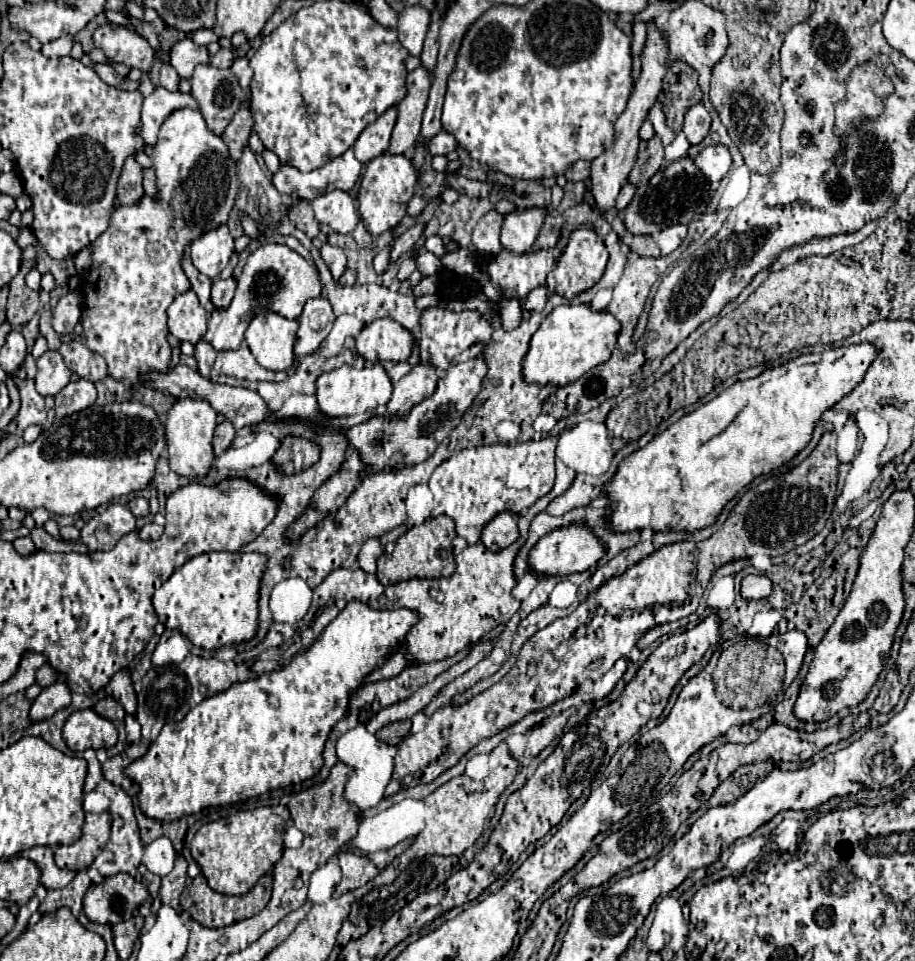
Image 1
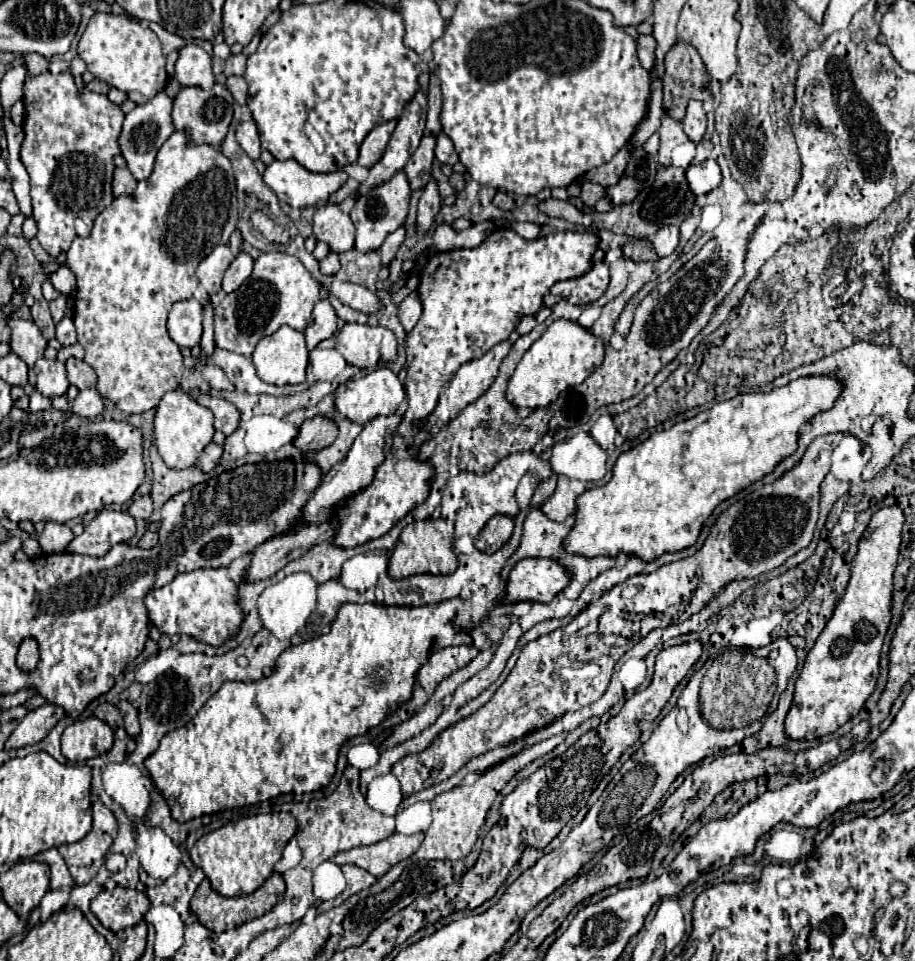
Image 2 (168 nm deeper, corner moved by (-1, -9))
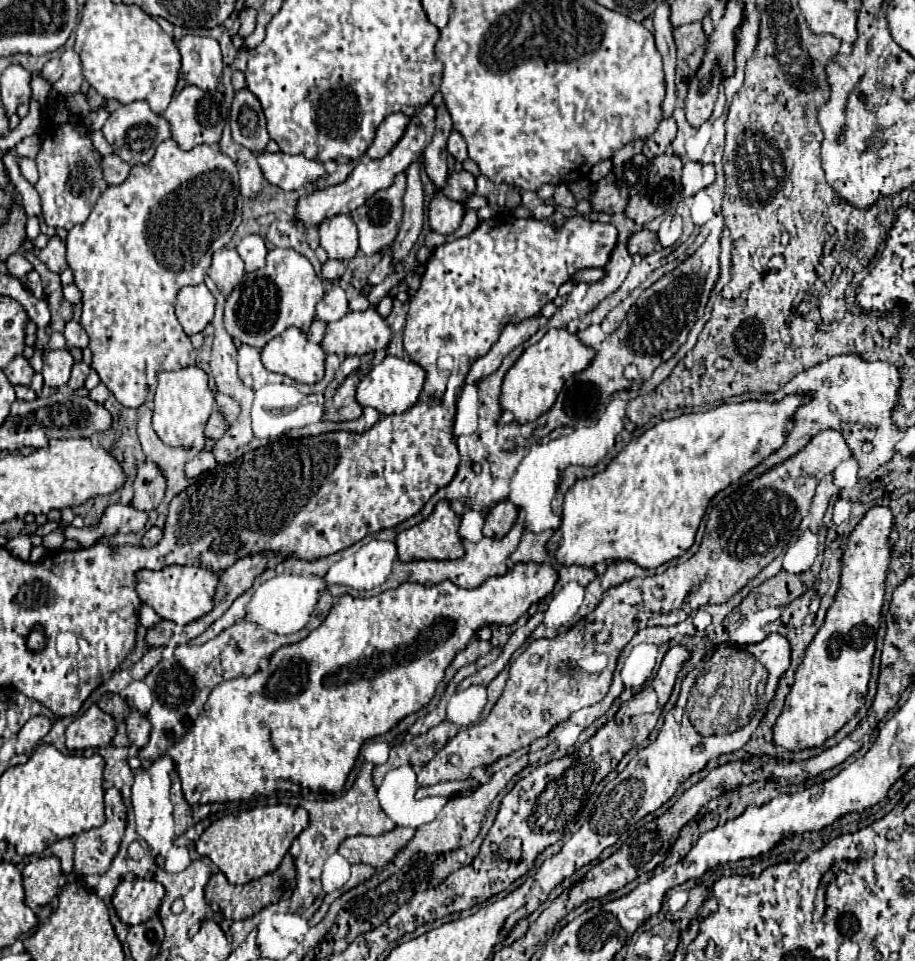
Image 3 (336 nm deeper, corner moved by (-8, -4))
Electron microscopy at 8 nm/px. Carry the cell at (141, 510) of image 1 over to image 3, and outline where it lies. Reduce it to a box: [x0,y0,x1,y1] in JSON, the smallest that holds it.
[132,461,166,511]

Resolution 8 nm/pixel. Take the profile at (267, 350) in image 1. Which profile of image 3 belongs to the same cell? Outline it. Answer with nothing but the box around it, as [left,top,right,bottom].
[262,327,324,383]

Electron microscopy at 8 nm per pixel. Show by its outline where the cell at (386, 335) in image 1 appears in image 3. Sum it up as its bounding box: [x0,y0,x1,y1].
[320,307,392,355]

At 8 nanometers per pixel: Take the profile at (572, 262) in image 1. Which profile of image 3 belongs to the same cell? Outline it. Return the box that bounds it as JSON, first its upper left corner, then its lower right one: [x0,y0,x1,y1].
[572,269,604,283]

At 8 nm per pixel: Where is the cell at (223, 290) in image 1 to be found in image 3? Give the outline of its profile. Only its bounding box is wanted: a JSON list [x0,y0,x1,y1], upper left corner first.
[238,235,266,271]

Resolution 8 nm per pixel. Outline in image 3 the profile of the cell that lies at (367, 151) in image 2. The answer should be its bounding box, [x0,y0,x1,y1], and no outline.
[368,113,410,159]

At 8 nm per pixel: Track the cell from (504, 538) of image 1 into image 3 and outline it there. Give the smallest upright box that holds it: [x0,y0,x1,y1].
[484,501,518,539]

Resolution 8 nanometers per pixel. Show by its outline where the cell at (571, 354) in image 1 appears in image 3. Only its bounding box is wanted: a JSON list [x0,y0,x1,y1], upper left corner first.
[500,329,594,425]

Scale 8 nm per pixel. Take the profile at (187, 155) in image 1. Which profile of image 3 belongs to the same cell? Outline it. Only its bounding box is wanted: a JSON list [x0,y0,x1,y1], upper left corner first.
[66,139,242,407]

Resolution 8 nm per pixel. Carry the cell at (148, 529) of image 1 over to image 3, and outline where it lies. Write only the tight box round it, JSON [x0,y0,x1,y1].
[142,527,162,547]

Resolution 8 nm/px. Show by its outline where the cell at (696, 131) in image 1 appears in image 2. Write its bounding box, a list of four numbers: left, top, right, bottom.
[683,100,705,142]

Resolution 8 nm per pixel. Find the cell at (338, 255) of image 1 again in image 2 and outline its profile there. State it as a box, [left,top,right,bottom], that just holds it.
[321,252,339,274]

